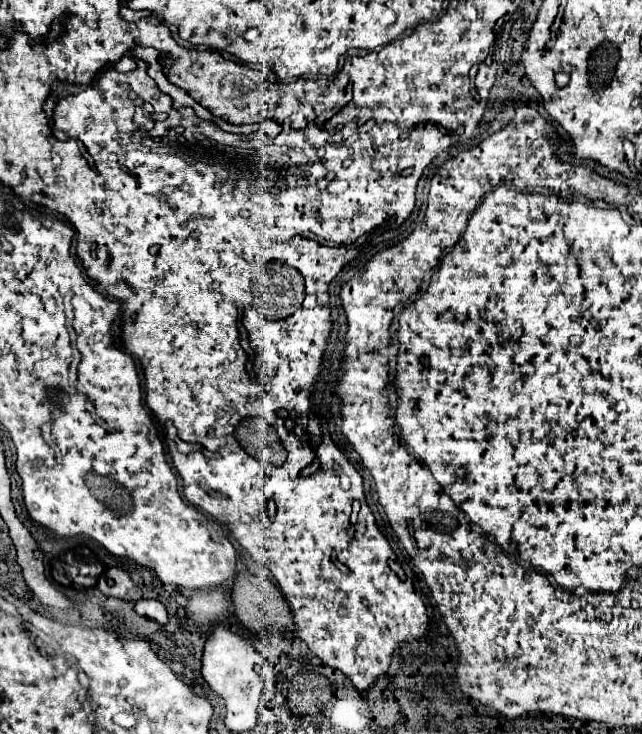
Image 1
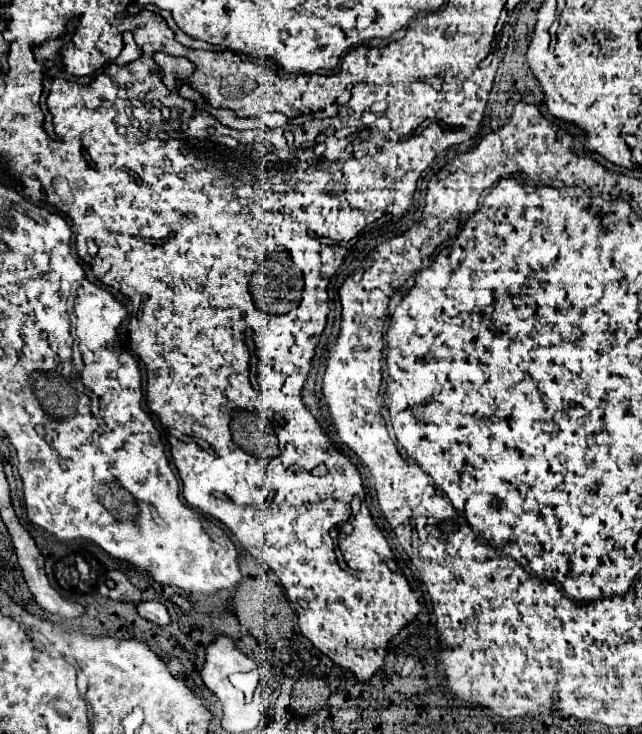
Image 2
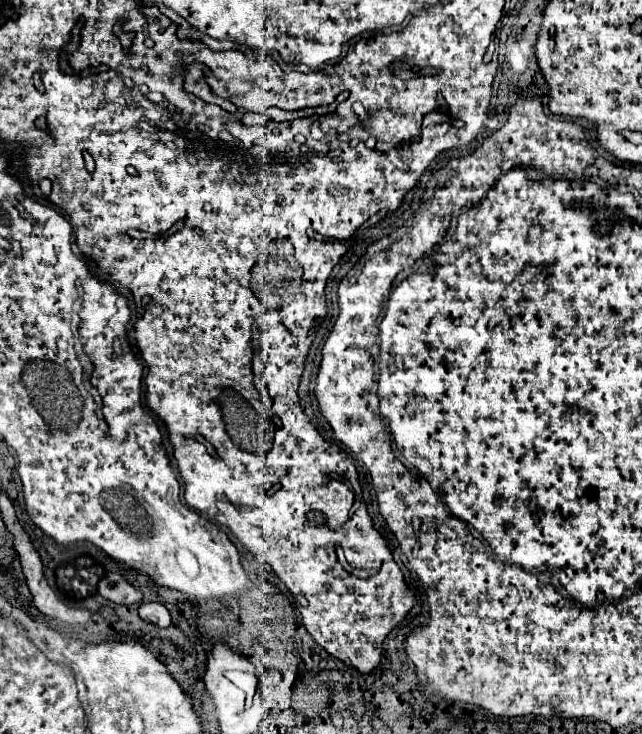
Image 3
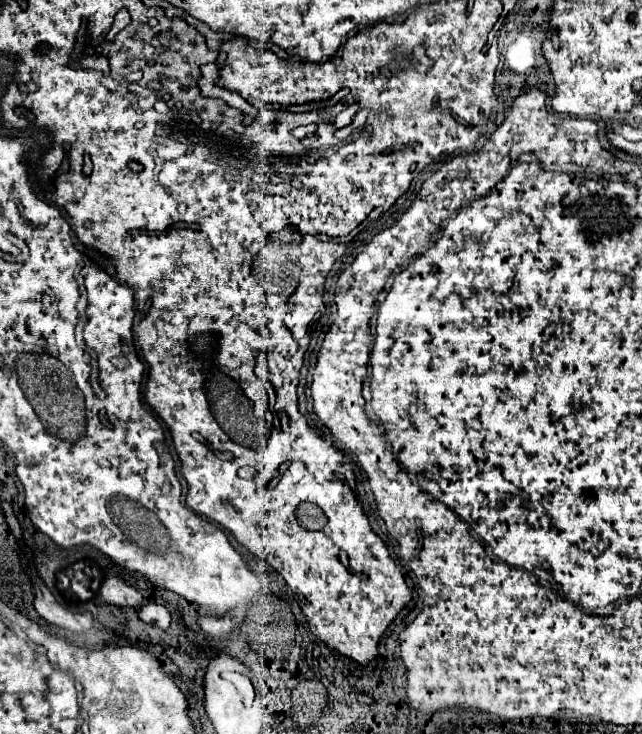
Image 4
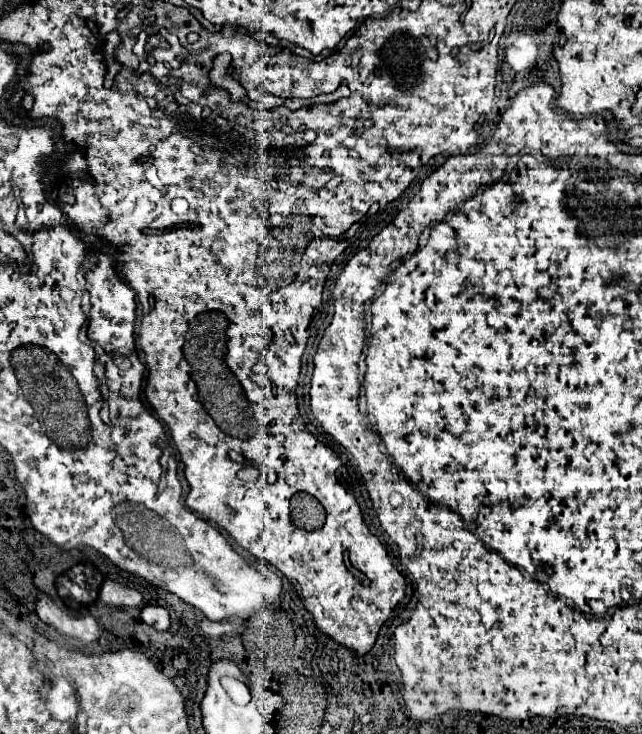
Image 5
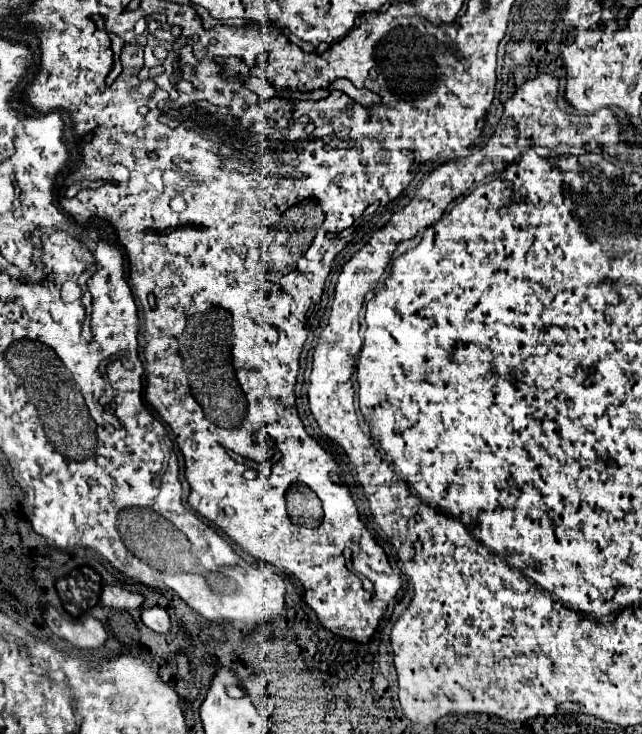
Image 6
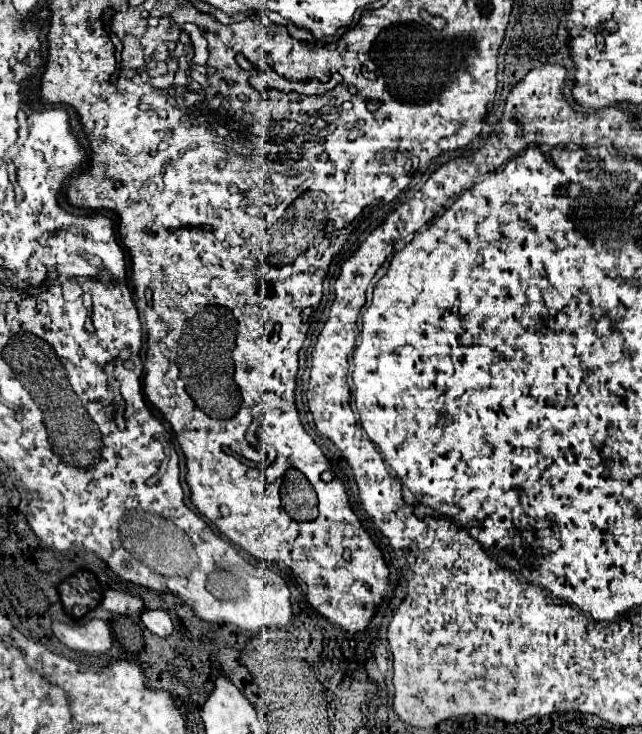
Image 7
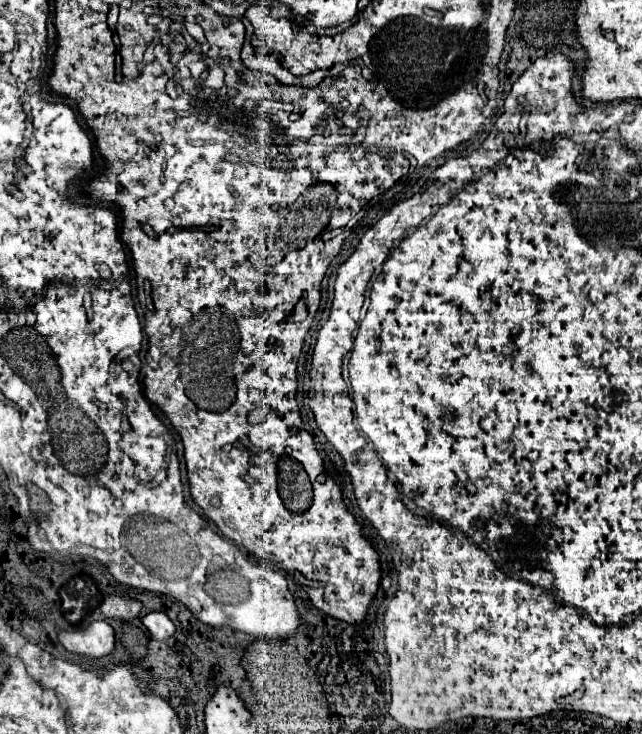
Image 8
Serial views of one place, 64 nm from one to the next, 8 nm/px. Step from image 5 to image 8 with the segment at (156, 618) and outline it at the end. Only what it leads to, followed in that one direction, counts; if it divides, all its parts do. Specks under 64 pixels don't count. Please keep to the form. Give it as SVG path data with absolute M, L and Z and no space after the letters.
M150 612L150 614L146 614L144 618L142 618L142 622L144 622L144 626L150 630L150 634L156 638L156 640L160 640L160 642L164 642L164 640L168 640L172 634L174 634L174 624L172 624L172 620L164 614L164 612Z

